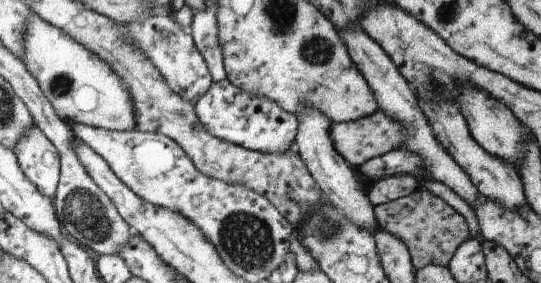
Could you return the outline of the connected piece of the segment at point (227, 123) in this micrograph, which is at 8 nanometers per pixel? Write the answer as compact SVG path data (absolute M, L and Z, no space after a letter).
M227 77L212 86L195 101L196 114L201 125L212 136L240 145L249 150L268 153L283 153L295 148L296 133L299 126L297 115L285 111L278 103L268 97L241 91Z

